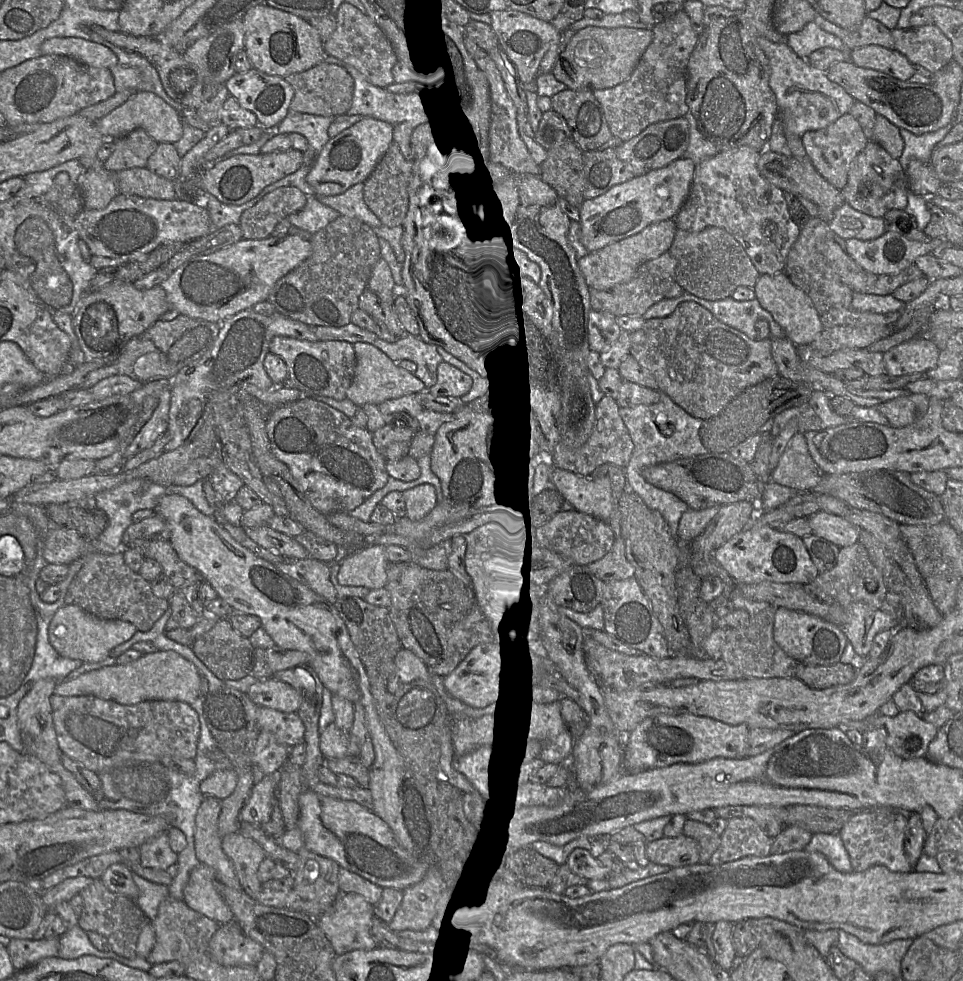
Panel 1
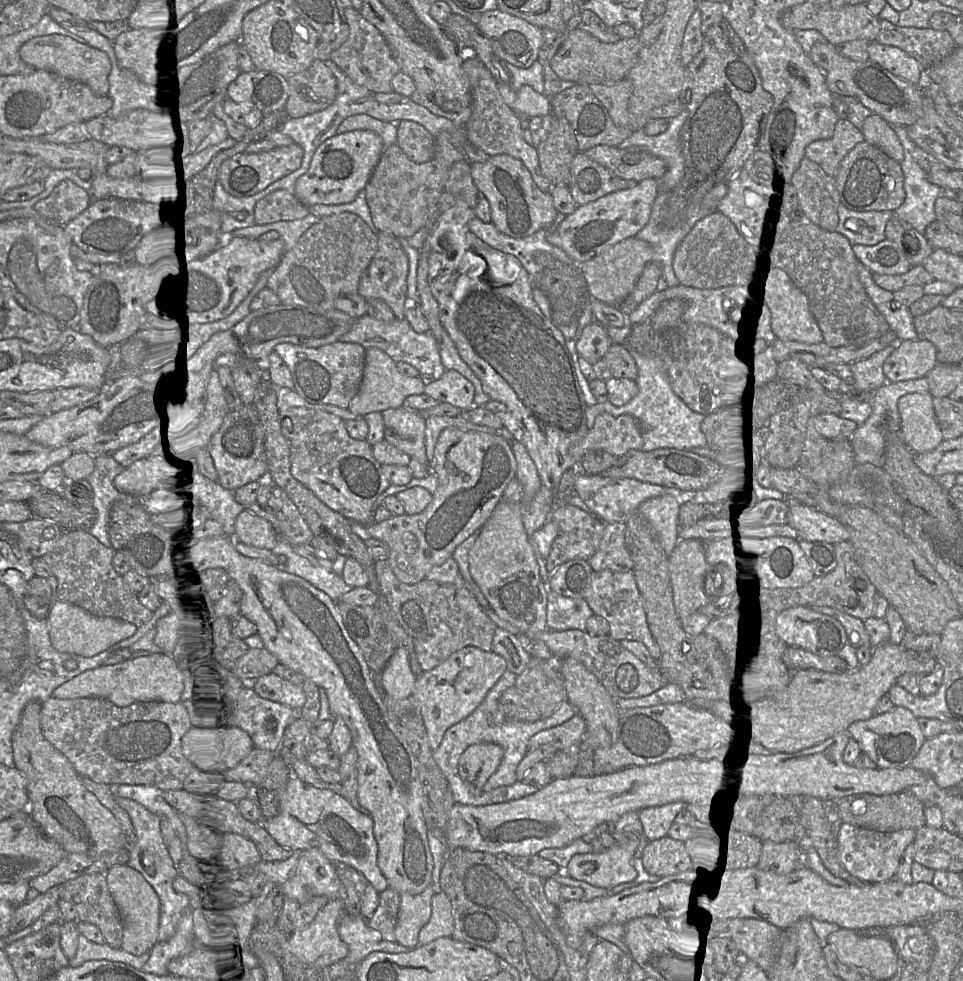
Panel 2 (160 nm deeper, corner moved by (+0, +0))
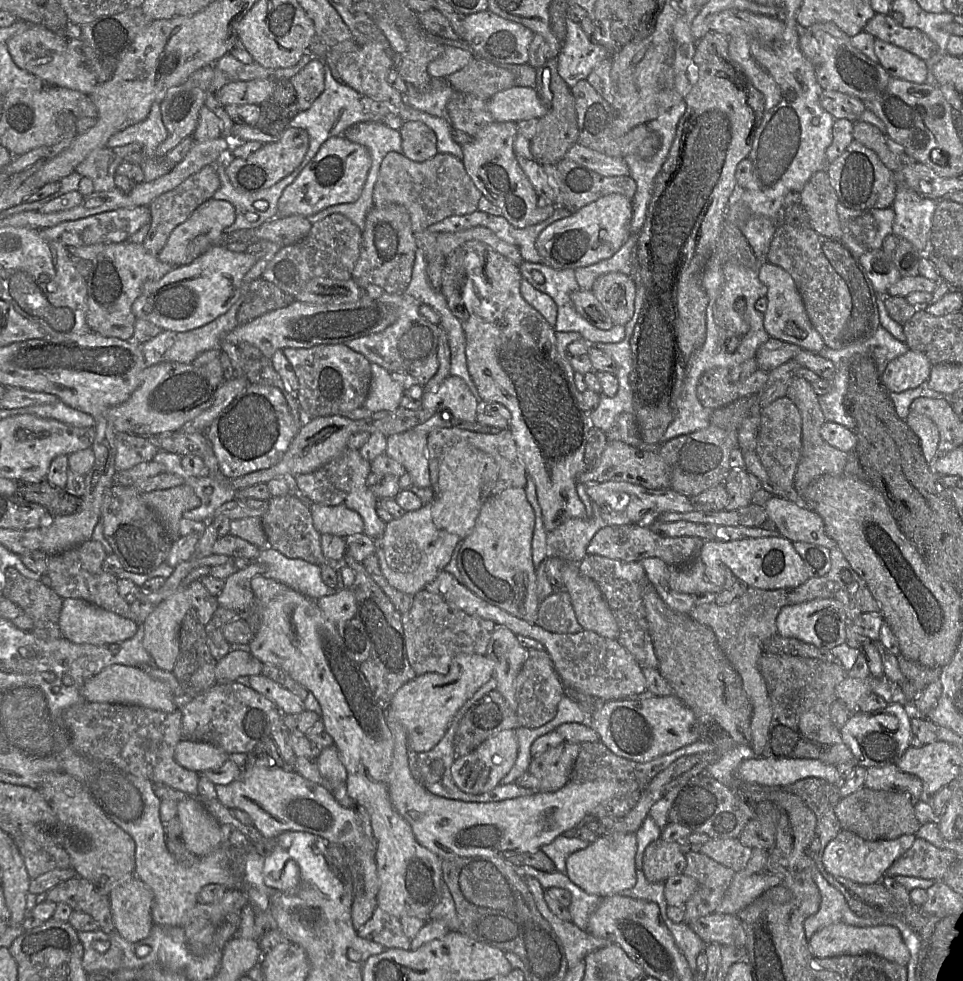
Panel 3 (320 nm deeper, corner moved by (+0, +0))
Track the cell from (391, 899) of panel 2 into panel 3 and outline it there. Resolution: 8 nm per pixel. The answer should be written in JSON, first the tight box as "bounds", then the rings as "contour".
{"bounds":[357,906,411,949],"contour":[[[378,906],[372,917],[357,930],[357,934],[361,938],[381,944],[385,949],[410,949],[411,940],[404,934],[400,919]]]}

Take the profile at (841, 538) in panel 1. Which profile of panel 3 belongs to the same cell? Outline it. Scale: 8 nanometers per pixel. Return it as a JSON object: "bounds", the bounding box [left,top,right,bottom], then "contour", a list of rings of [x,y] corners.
{"bounds":[765,497,836,550],"contour":[[[770,497],[765,505],[768,520],[779,535],[792,542],[817,544],[831,550],[836,542],[830,538],[821,516],[795,497]]]}

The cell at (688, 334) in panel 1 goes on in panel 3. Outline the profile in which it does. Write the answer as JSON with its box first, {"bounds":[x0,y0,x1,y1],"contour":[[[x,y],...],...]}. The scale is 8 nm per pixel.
{"bounds":[697,367,769,409],"contour":[[[718,367],[707,370],[697,386],[697,396],[704,407],[716,409],[738,398],[760,394],[768,381],[769,372],[757,369],[744,381],[734,381],[731,368]]]}

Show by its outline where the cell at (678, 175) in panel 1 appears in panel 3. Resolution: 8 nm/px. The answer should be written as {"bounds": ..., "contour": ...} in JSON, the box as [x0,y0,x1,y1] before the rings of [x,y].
{"bounds":[536,194,633,269],"contour":[[[609,194],[566,218],[547,226],[536,239],[542,263],[555,269],[577,269],[613,256],[630,235],[633,201],[621,194]]]}

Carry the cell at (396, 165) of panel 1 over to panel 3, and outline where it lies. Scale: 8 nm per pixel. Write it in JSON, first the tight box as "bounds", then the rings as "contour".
{"bounds":[373,151,482,233],"contour":[[[391,151],[386,154],[381,163],[373,191],[373,204],[374,207],[390,204],[403,206],[410,215],[413,232],[419,233],[430,225],[448,217],[473,213],[478,209],[481,196],[482,193],[468,175],[463,161],[454,155],[438,153],[427,161],[415,162],[407,158],[403,153]]]}

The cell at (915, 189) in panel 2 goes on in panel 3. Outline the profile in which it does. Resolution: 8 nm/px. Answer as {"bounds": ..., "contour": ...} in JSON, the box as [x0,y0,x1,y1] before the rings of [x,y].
{"bounds":[891,185,938,253],"contour":[[[899,185],[891,207],[895,212],[893,233],[911,242],[924,253],[931,248],[932,219],[938,200],[924,198]]]}

